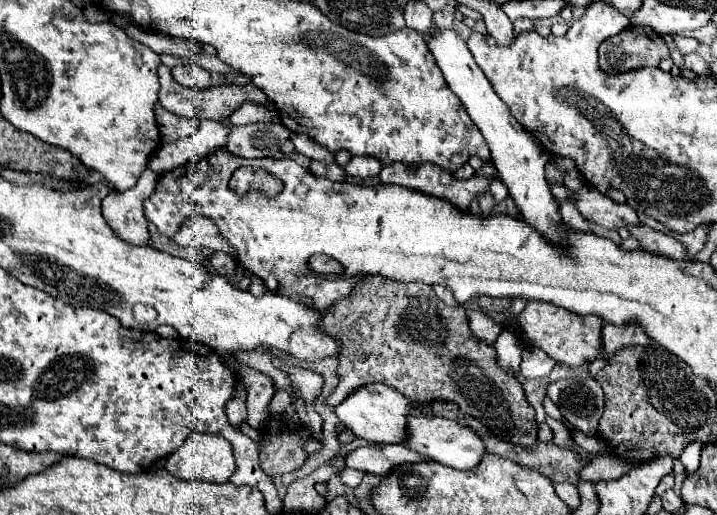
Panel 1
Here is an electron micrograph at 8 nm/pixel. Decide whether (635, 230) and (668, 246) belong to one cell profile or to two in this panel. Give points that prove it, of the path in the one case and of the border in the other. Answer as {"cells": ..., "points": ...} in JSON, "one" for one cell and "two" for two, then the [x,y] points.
{"cells":"one","points":[[666,244]]}

